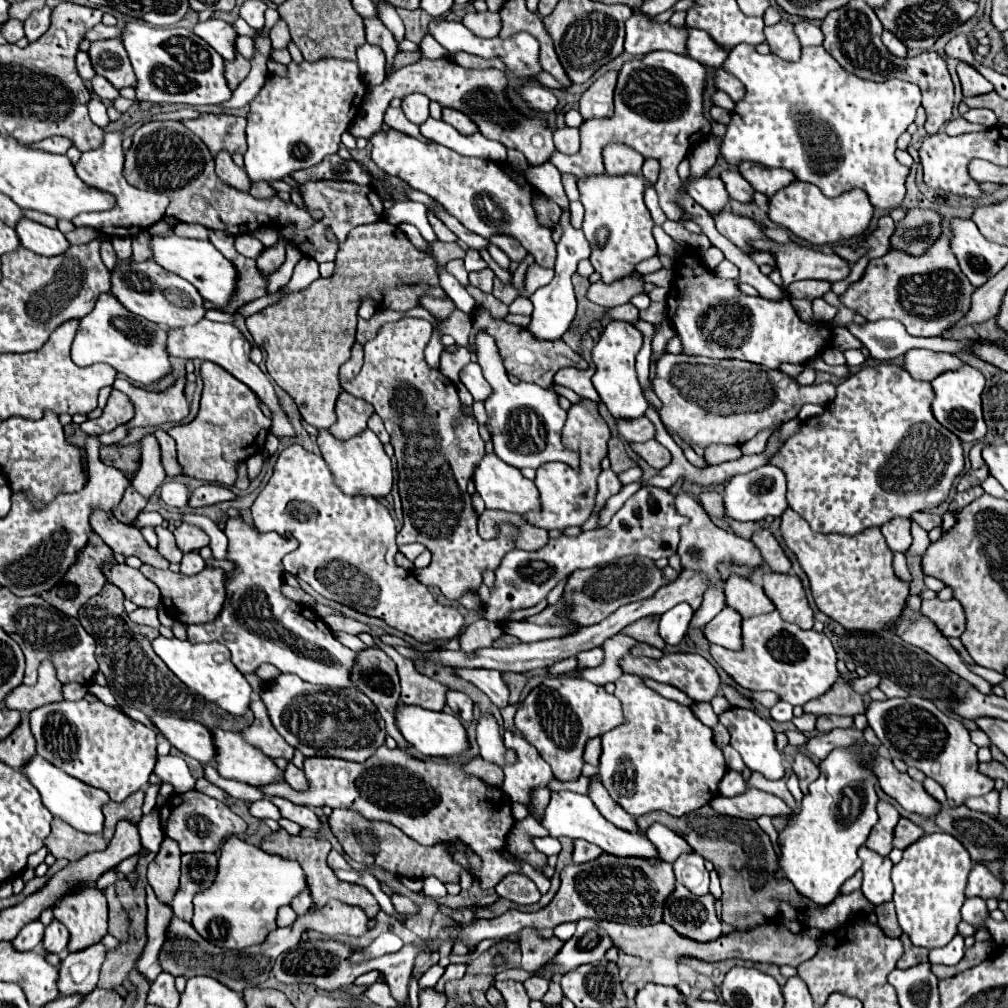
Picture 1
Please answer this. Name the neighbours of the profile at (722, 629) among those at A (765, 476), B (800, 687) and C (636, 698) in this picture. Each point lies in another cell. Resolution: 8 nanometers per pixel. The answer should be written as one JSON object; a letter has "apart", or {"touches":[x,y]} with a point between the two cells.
{"A":"apart","B":{"touches":[741,641]},"C":"apart"}

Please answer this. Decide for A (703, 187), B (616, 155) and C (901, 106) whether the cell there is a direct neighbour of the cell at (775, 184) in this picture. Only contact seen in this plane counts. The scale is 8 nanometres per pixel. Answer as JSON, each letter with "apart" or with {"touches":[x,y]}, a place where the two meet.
{"A":"apart","B":"apart","C":{"touches":[769,167]}}

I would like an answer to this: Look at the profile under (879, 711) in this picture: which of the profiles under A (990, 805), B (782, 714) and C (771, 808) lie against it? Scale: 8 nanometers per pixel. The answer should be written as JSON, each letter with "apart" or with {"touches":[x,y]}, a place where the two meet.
{"A":{"touches":[978,796]},"B":"apart","C":"apart"}

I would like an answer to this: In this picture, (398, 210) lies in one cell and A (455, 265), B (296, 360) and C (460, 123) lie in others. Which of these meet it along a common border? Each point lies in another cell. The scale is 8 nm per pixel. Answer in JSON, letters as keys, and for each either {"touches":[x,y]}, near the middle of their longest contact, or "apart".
{"A":"apart","B":{"touches":[390,222]},"C":"apart"}

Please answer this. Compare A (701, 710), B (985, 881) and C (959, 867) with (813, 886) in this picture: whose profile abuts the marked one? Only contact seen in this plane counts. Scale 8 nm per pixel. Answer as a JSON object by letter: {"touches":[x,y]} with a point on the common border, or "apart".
{"A":"apart","B":"apart","C":"apart"}

